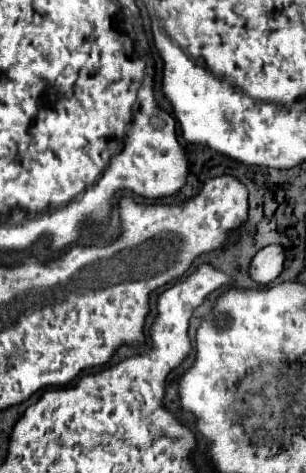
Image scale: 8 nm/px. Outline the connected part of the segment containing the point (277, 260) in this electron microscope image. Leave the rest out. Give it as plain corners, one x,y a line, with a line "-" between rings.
269,245
263,247
251,261
249,267
249,277
257,285
269,285
279,277
283,271
283,261
285,261
285,251
279,245

